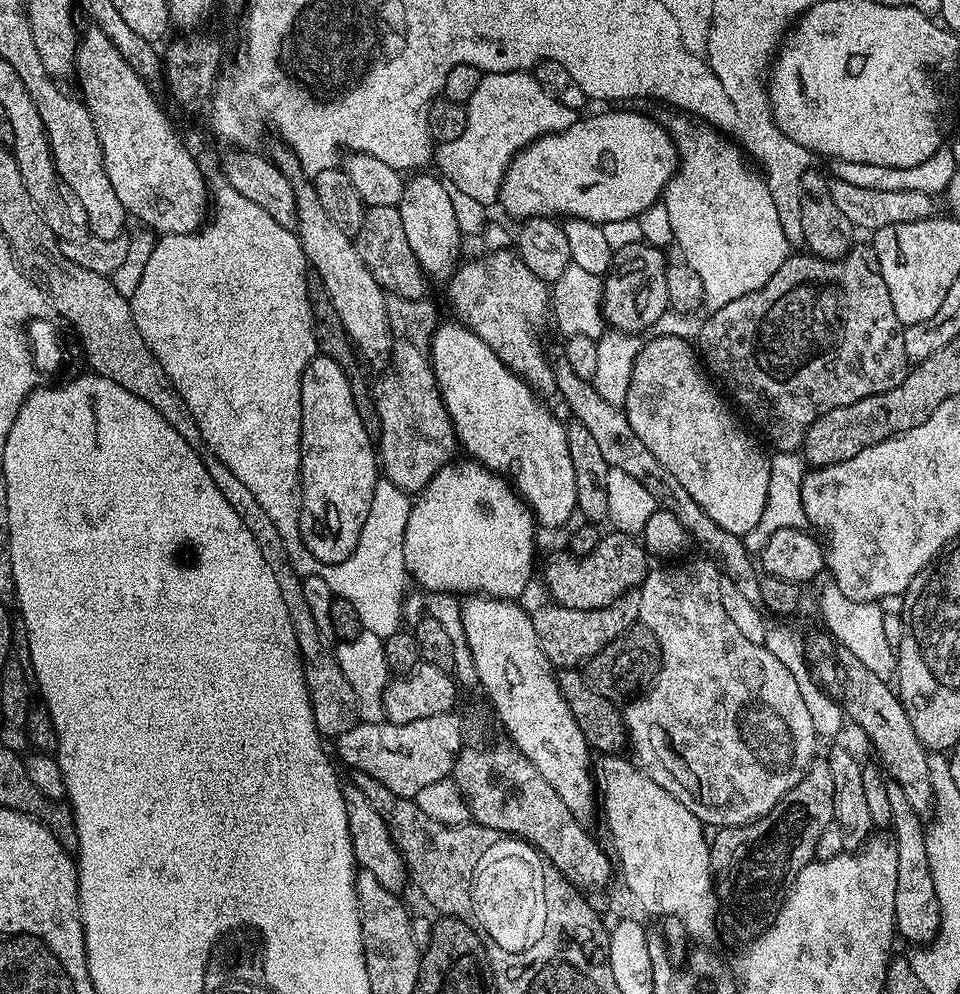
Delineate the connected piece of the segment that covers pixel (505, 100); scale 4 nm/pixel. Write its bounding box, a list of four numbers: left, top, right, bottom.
[435,71,550,205]

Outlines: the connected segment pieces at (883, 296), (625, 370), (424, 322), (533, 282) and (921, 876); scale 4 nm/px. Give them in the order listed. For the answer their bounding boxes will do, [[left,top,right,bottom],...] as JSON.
[[698,246,910,452],[550,263,642,406],[374,296,458,494],[447,251,556,398],[886,782,940,946]]

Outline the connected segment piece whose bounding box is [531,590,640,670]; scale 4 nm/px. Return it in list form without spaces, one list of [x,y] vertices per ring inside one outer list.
[[[633,590],[618,601],[618,606],[598,610],[574,610],[563,608],[555,602],[548,602],[545,608],[531,613],[534,630],[540,639],[546,658],[557,669],[579,669],[593,660],[612,640],[617,640],[623,632],[635,625],[640,618],[640,594]]]

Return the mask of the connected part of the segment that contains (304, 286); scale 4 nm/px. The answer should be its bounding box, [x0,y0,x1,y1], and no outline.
[132,183,318,570]

